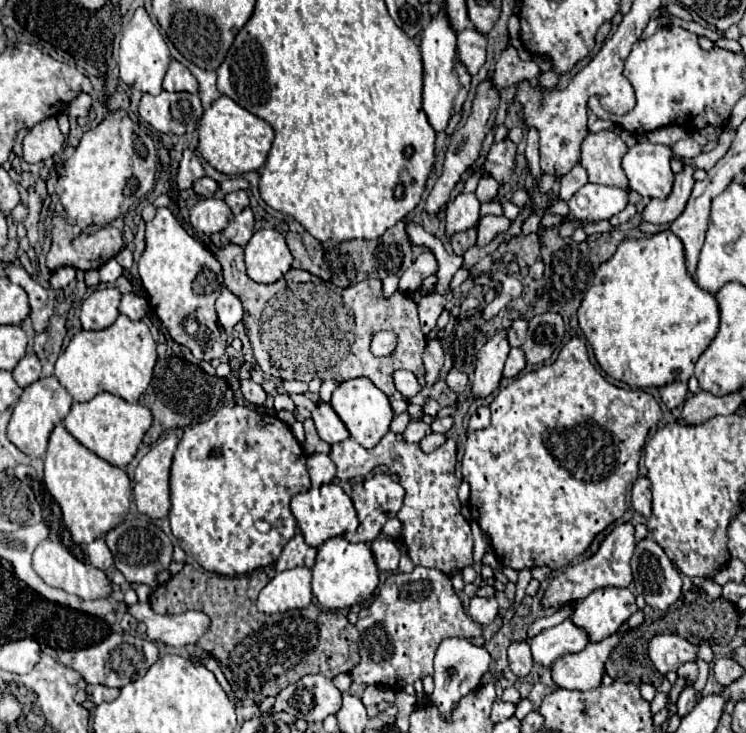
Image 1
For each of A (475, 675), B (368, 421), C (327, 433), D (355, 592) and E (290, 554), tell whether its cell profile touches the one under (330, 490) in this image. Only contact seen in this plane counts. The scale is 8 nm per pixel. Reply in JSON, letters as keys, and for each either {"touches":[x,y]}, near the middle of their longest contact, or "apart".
{"A":"apart","B":"apart","C":"apart","D":{"touches":[330,538]},"E":{"touches":[305,540]}}

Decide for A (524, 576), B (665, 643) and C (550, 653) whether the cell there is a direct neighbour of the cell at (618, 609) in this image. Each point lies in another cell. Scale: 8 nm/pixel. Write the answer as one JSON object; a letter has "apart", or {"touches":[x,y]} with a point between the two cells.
{"A":"apart","B":"apart","C":{"touches":[582,628]}}

